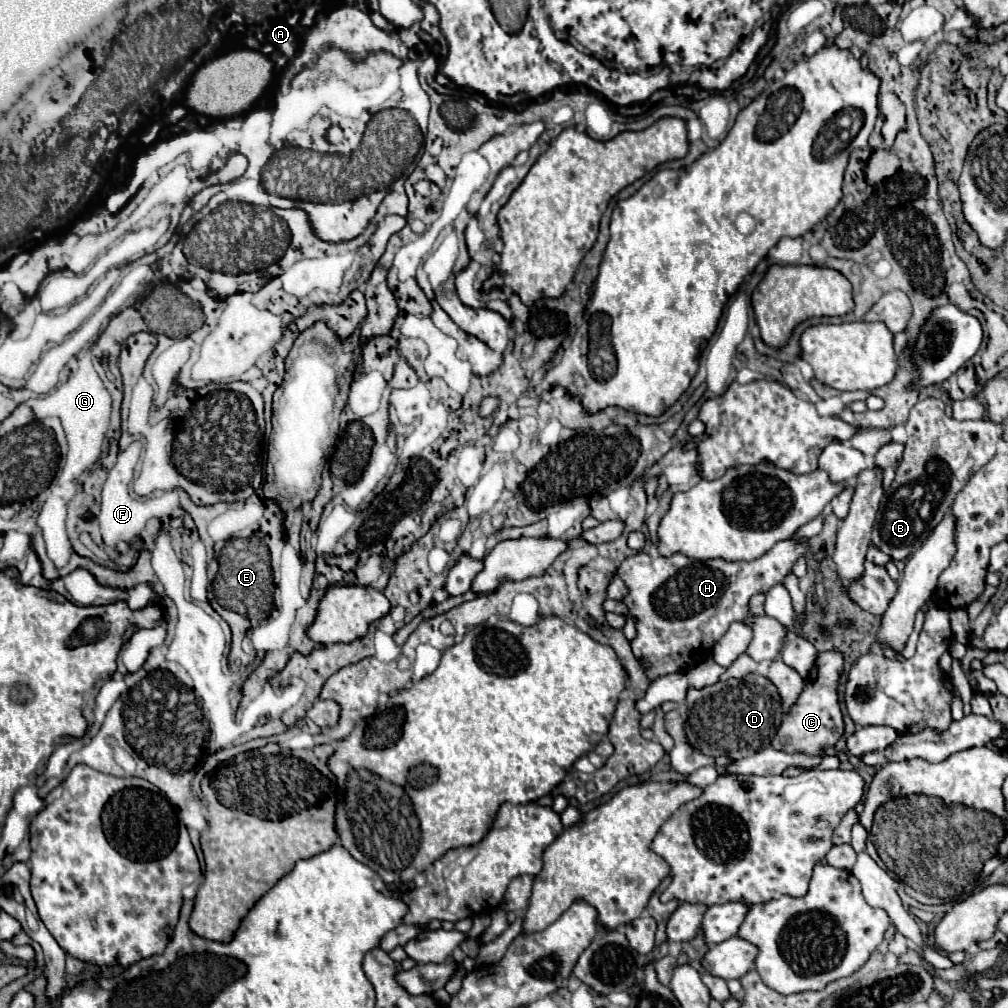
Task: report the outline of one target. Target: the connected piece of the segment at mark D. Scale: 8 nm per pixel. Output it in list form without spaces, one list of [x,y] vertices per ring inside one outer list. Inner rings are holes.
[[[756,672],[744,676],[742,680],[730,678],[726,682],[716,682],[704,688],[688,688],[686,704],[686,740],[694,750],[702,752],[704,756],[746,758],[770,746],[784,720],[782,698],[778,696],[778,688],[770,684],[768,676],[760,676]]]

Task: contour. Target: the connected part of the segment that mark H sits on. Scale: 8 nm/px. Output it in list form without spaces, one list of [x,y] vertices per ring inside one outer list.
[[[782,540],[752,562],[726,562],[720,558],[702,562],[682,554],[652,558],[646,552],[628,556],[620,564],[618,576],[628,588],[622,602],[636,618],[638,634],[630,646],[640,662],[650,664],[650,668],[644,668],[646,676],[656,680],[670,672],[688,670],[708,658],[712,646],[726,634],[728,626],[736,620],[746,620],[748,600],[756,592],[768,592],[772,586],[780,584],[806,548],[808,544],[804,540]]]

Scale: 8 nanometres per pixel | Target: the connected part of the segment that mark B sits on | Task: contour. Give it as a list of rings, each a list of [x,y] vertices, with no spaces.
[[[940,398],[920,400],[910,410],[904,460],[896,470],[888,494],[880,500],[872,532],[872,544],[892,556],[892,560],[904,560],[924,544],[936,524],[950,512],[956,494],[996,454],[996,444],[1002,440],[1004,424],[988,418],[958,422],[946,416],[944,410],[946,404]]]

